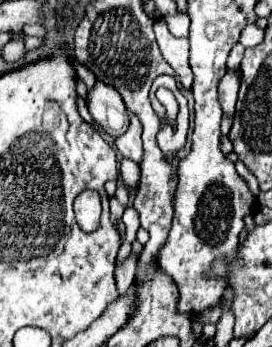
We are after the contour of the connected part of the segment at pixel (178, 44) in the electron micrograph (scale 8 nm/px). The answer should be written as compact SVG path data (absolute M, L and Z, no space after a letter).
M161 18L155 20L155 36L157 36L157 44L161 48L165 62L175 70L181 86L185 90L189 90L191 82L193 82L193 72L189 68L189 42L187 42L187 38L171 36L171 32L167 30L167 26Z

